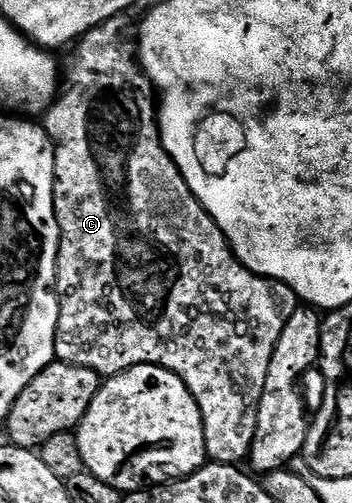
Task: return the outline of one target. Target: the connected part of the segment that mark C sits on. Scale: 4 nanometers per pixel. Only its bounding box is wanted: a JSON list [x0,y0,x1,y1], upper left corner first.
[45,16,300,466]

